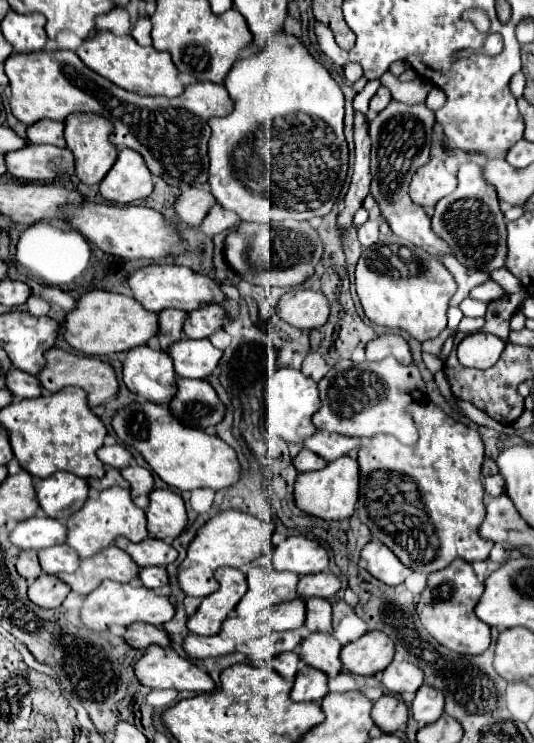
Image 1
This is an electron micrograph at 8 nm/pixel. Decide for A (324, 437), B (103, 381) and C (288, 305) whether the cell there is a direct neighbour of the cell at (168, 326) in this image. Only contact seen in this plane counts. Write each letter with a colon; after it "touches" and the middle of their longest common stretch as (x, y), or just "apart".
A: apart
B: apart
C: apart

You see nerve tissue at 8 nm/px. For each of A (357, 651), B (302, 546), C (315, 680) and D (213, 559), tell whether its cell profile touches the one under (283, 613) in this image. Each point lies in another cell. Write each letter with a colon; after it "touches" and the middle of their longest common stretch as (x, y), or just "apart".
A: apart
B: apart
C: apart
D: apart

